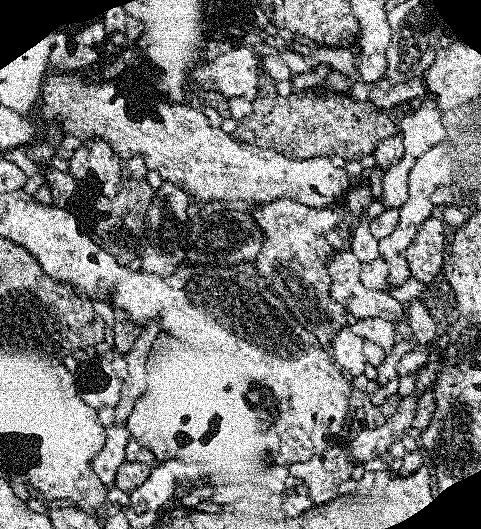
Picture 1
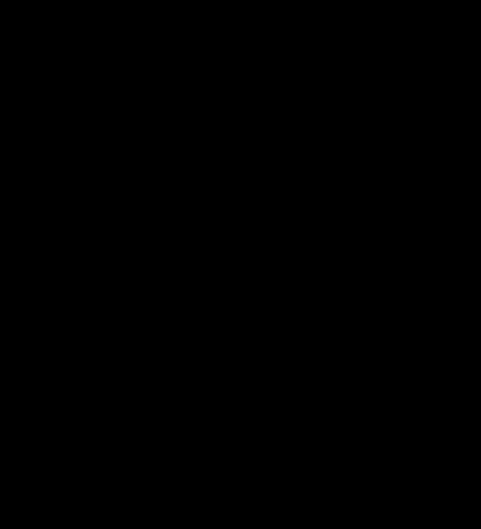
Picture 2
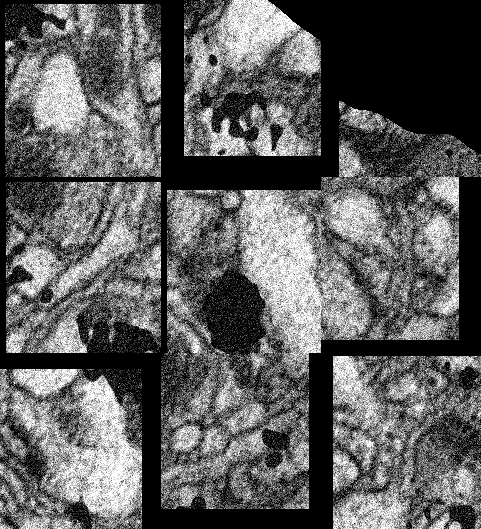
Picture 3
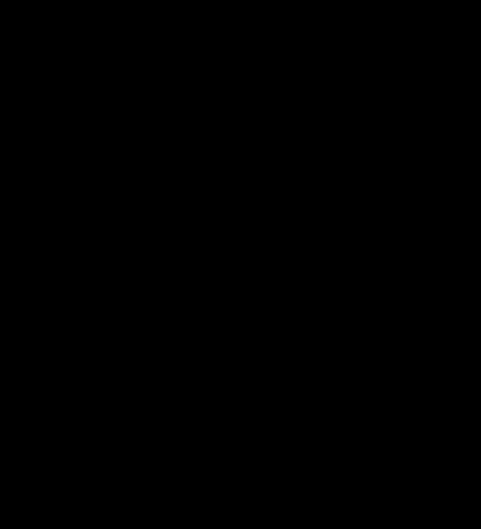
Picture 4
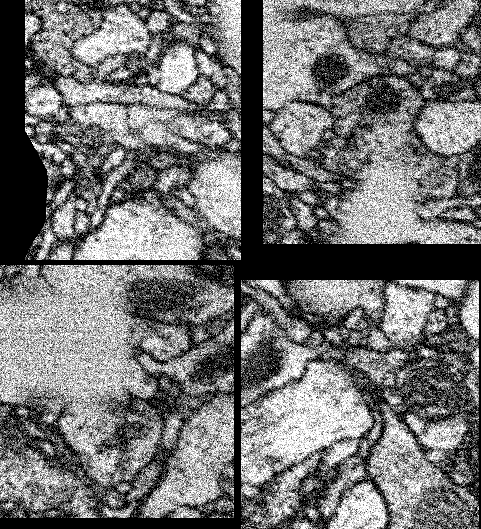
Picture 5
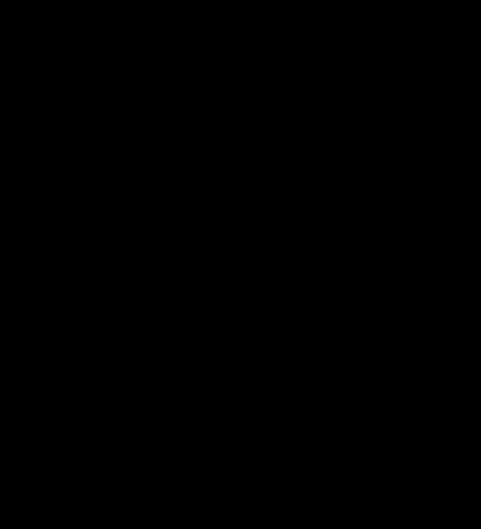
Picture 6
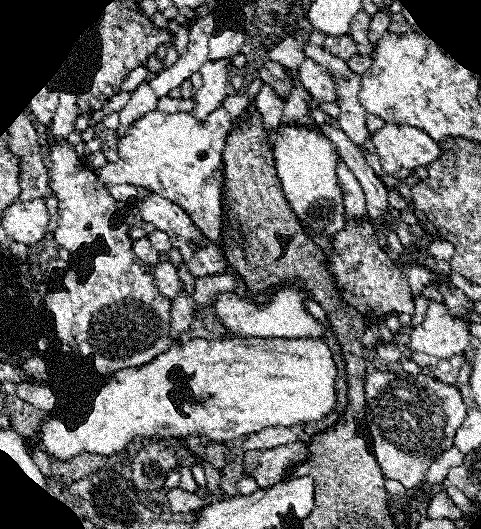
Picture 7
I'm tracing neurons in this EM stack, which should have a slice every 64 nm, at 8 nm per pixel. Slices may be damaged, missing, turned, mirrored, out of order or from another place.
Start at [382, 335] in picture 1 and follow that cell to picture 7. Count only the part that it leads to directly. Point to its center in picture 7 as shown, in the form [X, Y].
[143, 250]

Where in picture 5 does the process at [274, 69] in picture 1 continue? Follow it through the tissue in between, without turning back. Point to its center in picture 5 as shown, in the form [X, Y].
[302, 527]

